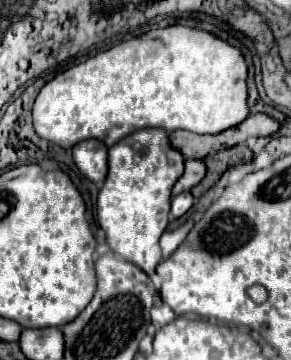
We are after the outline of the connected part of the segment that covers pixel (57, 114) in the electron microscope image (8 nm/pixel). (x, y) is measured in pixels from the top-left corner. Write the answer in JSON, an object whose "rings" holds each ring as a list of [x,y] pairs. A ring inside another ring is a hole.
{"rings":[[[170,25],[152,29],[130,41],[118,43],[84,63],[78,63],[48,81],[34,105],[34,129],[40,137],[70,149],[84,139],[100,139],[112,147],[132,131],[146,127],[162,127],[166,131],[188,129],[194,133],[220,133],[242,123],[248,109],[248,63],[238,47],[228,45],[224,39],[184,25]]]}

